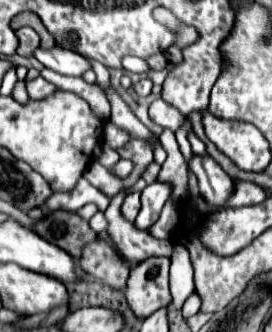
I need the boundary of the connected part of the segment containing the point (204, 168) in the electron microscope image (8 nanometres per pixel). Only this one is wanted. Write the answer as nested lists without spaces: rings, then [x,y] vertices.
[[[192,154],[188,166],[198,178],[200,194],[212,206],[224,206],[224,202],[228,200],[228,196],[232,194],[232,188],[234,188],[232,178],[210,156]]]

